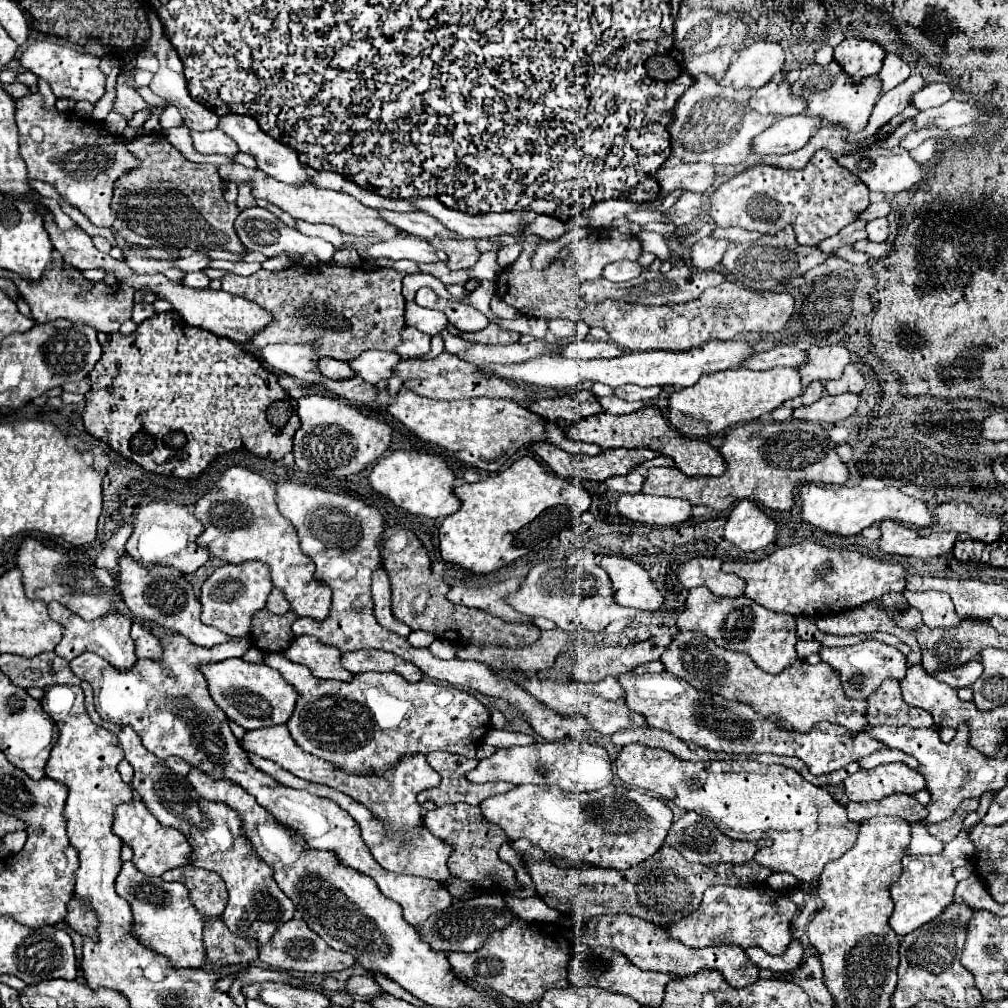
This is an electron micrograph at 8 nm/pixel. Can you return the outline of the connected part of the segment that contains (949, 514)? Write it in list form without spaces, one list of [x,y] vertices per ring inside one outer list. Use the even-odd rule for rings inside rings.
[[[941,503],[935,507],[935,519],[943,531],[955,531],[961,537],[983,543],[993,543],[1001,537],[1001,521],[979,515],[967,503]]]

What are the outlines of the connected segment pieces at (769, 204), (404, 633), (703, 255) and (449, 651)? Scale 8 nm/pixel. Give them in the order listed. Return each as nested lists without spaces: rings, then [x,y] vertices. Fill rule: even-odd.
[[[821,149],[799,171],[757,165],[735,175],[707,197],[705,215],[717,227],[741,227],[763,235],[775,235],[787,225],[793,225],[799,245],[817,245],[855,221],[867,205],[867,185],[843,169],[831,151]]]
[[[377,569],[373,573],[373,603],[375,603],[375,619],[379,619],[379,625],[383,625],[387,631],[399,635],[399,637],[409,637],[411,629],[403,623],[397,623],[395,617],[391,615],[391,589],[389,589],[389,577],[385,569]]]
[[[703,237],[691,247],[691,267],[693,269],[715,269],[721,263],[721,257],[727,249],[729,241],[715,241],[711,237]]]
[[[443,639],[433,641],[431,647],[429,647],[429,651],[435,657],[439,657],[439,659],[455,659],[457,657],[457,647],[453,643],[449,643],[449,641],[443,641]]]

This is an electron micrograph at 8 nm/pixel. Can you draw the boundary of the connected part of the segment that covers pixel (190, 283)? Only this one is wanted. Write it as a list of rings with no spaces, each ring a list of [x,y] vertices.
[[[197,271],[197,273],[187,273],[187,275],[185,275],[185,285],[187,285],[187,287],[199,287],[199,289],[203,289],[203,287],[209,285],[209,277],[207,277],[205,273],[201,273],[201,271]]]

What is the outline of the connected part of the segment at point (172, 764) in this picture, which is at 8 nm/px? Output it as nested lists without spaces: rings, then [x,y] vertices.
[[[169,757],[167,761],[165,761],[165,765],[171,769],[171,773],[175,773],[175,775],[181,775],[181,777],[185,777],[187,773],[189,773],[189,765],[183,761],[183,759],[179,759],[179,757]]]

